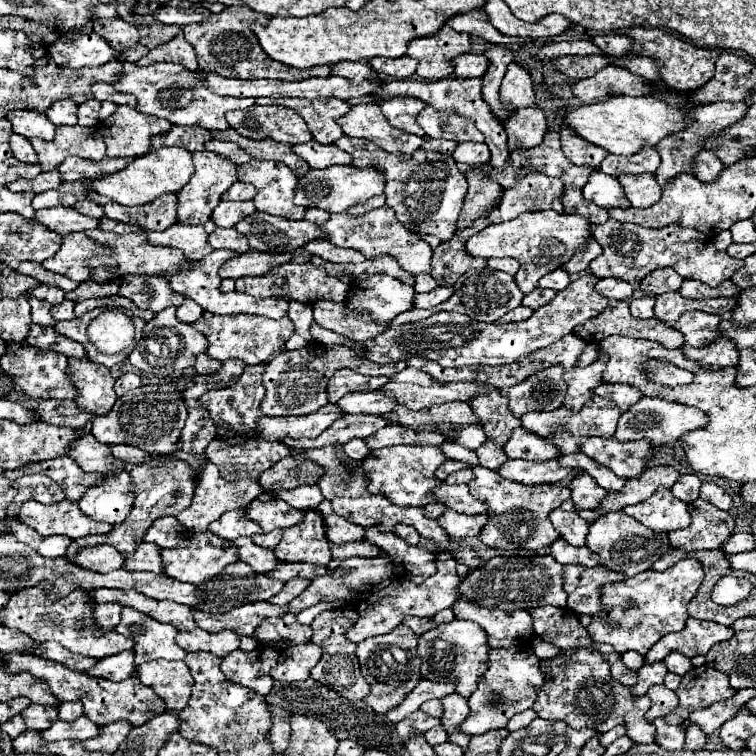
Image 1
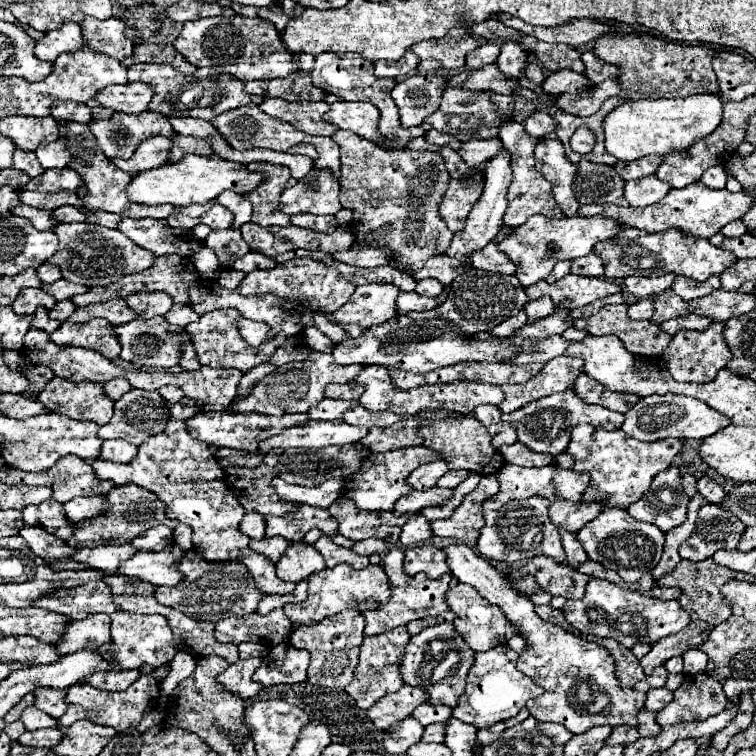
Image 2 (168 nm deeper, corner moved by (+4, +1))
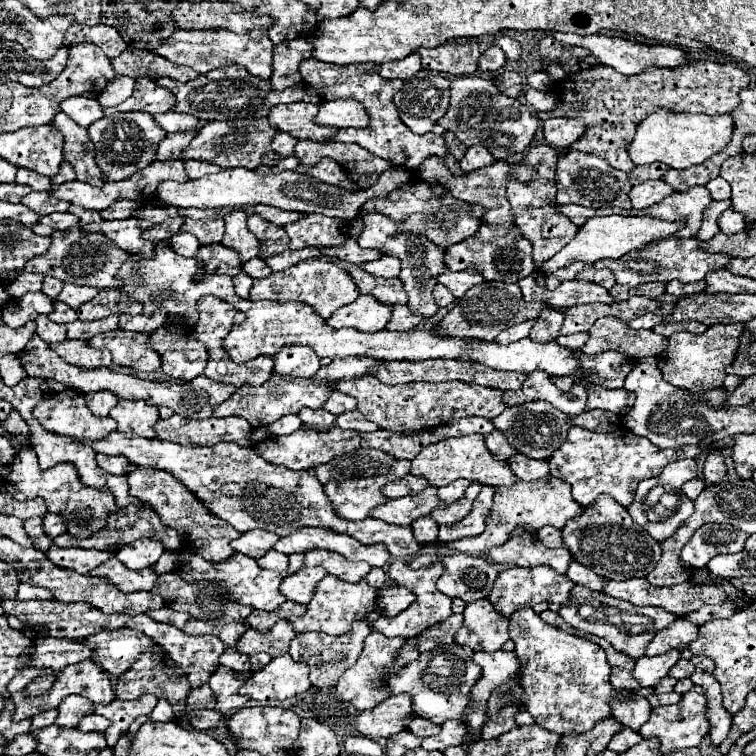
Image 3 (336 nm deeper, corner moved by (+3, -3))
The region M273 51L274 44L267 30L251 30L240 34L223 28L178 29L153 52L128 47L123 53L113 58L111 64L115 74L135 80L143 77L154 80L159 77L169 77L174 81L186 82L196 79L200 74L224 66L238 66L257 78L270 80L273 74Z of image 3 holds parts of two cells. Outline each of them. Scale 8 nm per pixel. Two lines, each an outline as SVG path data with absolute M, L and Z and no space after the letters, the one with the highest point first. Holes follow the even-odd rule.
M223 28L207 30L181 30L175 31L161 43L161 46L153 50L156 55L165 59L190 67L199 74L205 74L213 69L224 66L238 66L247 70L257 78L270 80L273 74L273 51L274 44L269 38L267 30L251 30L248 33L233 33Z
M128 47L123 53L113 58L111 64L115 74L135 80L143 77L154 80L159 77L169 77L174 81L186 82L200 75L194 69L177 65L152 51L132 47Z

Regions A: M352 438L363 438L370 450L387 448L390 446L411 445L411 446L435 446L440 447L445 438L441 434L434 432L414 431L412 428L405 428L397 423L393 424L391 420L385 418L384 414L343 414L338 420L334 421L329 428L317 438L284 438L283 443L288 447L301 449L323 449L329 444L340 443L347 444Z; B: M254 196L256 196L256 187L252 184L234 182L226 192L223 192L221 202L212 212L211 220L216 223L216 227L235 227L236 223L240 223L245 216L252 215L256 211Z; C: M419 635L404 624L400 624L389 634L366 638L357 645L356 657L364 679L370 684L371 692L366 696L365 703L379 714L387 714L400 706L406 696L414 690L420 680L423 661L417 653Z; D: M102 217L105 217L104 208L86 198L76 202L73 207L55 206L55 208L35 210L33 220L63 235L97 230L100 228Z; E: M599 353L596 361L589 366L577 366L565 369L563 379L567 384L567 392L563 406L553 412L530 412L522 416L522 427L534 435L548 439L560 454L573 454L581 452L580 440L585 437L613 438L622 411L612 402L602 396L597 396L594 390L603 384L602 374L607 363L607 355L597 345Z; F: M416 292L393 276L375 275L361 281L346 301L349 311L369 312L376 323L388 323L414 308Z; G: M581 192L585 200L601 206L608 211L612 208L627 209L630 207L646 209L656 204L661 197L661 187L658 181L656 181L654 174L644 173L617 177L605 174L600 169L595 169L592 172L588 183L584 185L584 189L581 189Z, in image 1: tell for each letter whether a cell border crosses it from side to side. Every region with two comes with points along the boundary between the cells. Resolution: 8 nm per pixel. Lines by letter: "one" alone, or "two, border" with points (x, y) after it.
A: two, border (393, 424), (385, 424), (364, 438)
B: two, border (221, 200), (237, 200), (252, 200)
C: one
D: two, border (72, 207), (85, 215), (99, 219)
E: two, border (595, 395), (577, 411), (570, 411), (563, 406)
F: one
G: two, border (617, 177), (622, 191), (631, 206)

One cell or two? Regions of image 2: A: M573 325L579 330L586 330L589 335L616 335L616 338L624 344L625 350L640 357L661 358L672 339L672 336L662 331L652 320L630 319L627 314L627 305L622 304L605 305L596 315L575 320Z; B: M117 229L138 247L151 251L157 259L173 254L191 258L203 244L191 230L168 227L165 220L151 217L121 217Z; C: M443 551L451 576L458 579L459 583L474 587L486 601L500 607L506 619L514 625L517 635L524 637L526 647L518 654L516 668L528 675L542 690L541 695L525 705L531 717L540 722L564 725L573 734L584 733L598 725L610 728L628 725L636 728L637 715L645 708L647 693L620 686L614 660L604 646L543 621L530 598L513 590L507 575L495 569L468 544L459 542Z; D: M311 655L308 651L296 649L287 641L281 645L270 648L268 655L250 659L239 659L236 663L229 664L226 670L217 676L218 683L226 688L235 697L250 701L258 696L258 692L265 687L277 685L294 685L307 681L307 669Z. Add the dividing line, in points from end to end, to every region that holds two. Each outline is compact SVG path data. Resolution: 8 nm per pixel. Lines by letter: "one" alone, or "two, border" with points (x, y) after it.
A: one
B: one
C: one
D: two, border (262, 658), (251, 677), (263, 687)

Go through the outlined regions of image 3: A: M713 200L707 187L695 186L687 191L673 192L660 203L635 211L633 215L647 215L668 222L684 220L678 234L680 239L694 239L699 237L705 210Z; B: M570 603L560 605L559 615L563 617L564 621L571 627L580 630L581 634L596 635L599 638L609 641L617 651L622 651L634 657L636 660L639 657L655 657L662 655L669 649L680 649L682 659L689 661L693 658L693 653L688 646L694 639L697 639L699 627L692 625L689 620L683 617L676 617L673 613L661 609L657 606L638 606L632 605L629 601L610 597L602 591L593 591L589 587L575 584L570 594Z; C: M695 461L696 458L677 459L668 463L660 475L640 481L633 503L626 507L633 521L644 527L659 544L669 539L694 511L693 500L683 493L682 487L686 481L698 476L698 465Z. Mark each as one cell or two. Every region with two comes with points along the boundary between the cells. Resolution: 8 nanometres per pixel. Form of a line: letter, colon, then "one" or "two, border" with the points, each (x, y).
A: one
B: two, border (677, 617), (652, 638), (646, 645), (644, 655)
C: one

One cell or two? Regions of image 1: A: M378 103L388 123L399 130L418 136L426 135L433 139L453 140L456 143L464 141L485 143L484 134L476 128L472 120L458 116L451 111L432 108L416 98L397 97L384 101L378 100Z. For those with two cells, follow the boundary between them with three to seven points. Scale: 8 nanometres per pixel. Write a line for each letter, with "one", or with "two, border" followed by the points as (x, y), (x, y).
A: two, border (426, 106), (415, 118), (415, 122), (425, 134)

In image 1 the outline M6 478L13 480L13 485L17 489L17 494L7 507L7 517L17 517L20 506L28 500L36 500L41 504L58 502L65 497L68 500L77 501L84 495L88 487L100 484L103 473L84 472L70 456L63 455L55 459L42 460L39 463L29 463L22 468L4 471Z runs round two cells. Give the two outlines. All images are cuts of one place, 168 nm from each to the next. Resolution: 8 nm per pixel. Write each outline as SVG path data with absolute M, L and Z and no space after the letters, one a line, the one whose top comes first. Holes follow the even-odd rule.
M63 455L55 459L42 460L39 463L29 463L22 468L4 471L6 478L15 481L21 476L42 473L46 475L62 490L68 500L77 501L84 495L88 487L100 484L103 473L84 472L70 456Z
M42 473L21 476L13 481L17 494L7 507L7 517L17 517L20 506L28 500L36 500L41 504L58 502L65 498L64 491L52 478Z

